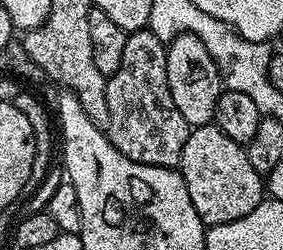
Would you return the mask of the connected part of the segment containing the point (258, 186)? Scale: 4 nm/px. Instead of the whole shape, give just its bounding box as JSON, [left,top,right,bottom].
[180,122,264,226]

